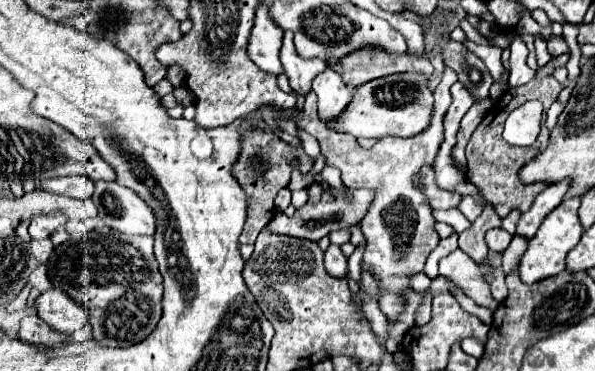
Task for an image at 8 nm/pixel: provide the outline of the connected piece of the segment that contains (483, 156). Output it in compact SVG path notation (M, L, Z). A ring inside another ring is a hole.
M547 77L547 79L541 79L541 81L529 81L521 87L513 87L513 89L507 89L499 101L493 103L493 109L485 115L485 119L479 123L479 127L473 131L469 143L467 143L467 181L471 181L479 191L481 195L487 199L487 203L493 205L495 213L505 219L513 209L519 209L519 211L527 211L531 201L547 187L543 183L535 183L535 185L523 185L517 177L517 171L527 163L531 161L535 155L541 153L543 147L547 147L547 139L549 139L549 131L547 127L543 125L541 127L541 135L537 137L537 141L529 147L513 147L509 145L505 139L503 139L503 125L505 125L505 119L507 115L527 103L527 101L541 101L543 107L547 109L559 95L561 91L561 83L557 83L555 79Z

